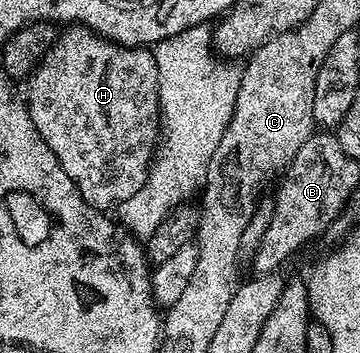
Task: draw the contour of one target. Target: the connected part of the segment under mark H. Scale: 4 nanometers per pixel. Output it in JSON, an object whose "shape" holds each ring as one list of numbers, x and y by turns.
{"shape":[[78,23,64,29,67,30,56,36,47,54,35,66,29,78,31,86,27,89,25,104,31,113,31,118,41,135,41,139,45,139,45,143,49,143,53,155,57,155,57,163,61,163,65,175,69,175,69,179,73,179,73,183,79,188,80,195,95,209,107,211,110,210,110,205,111,208,118,207,122,201,129,199,129,195,137,195,137,191,141,191,141,187,147,181,147,170,150,169,151,162,156,156,155,144,158,141,160,144,161,141,161,65,160,62,159,65,155,62,155,57,151,54,154,52,150,48,116,45,115,42,108,41,107,38,99,36,98,33,92,33,90,29]]}

